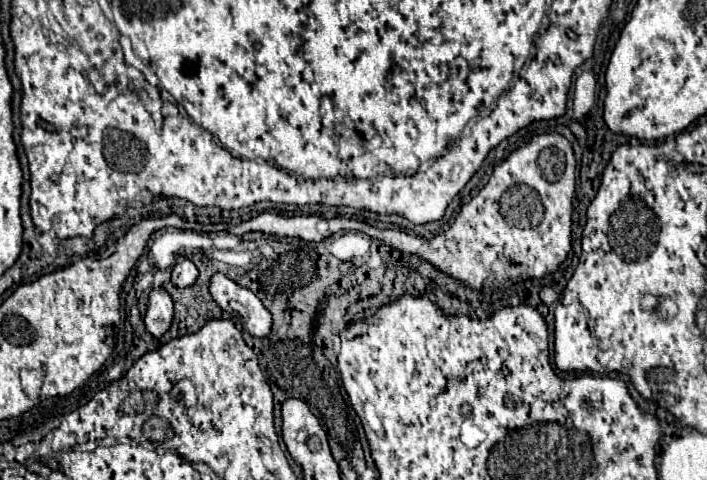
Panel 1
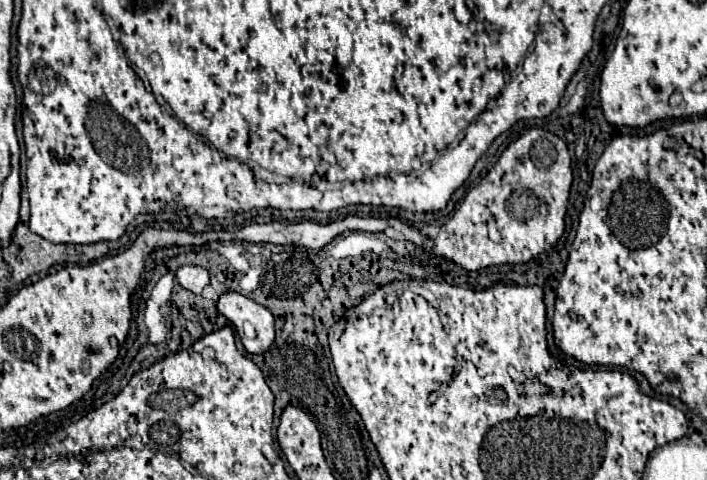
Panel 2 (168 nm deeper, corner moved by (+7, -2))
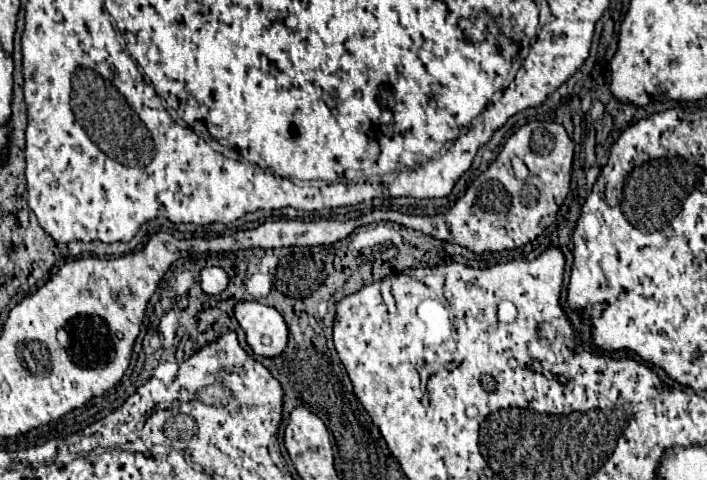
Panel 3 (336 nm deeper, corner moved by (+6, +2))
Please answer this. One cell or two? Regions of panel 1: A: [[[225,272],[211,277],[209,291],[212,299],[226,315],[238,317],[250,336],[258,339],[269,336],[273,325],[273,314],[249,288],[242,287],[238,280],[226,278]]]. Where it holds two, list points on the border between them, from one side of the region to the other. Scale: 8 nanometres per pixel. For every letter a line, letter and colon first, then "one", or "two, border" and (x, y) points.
A: one

